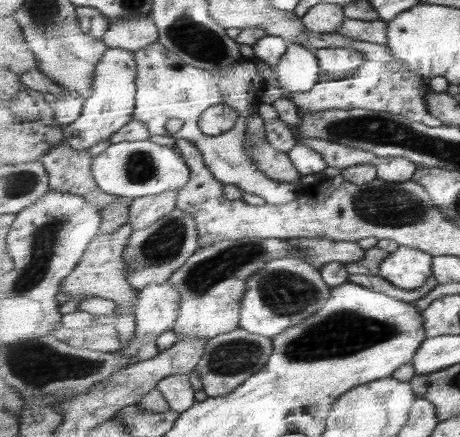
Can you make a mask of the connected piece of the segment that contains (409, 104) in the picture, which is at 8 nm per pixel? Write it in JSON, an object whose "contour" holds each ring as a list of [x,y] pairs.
{"contour":[[[369,59],[350,78],[333,78],[329,77],[327,73],[322,73],[321,81],[311,91],[293,92],[293,101],[303,113],[318,113],[319,111],[330,111],[330,109],[367,108],[373,111],[403,115],[412,121],[419,121],[430,126],[442,126],[444,122],[430,113],[427,99],[425,99],[427,87],[428,80],[413,71],[405,61]]]}

